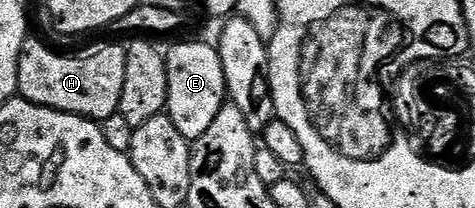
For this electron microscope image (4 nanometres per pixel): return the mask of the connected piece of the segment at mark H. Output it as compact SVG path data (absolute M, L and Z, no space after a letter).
M26 39L19 58L19 78L17 91L20 99L30 100L39 106L54 108L60 112L70 112L76 116L85 116L88 120L105 122L109 116L119 112L123 98L123 78L127 74L126 45L109 44L98 50L94 56L60 56L52 52L41 40Z

